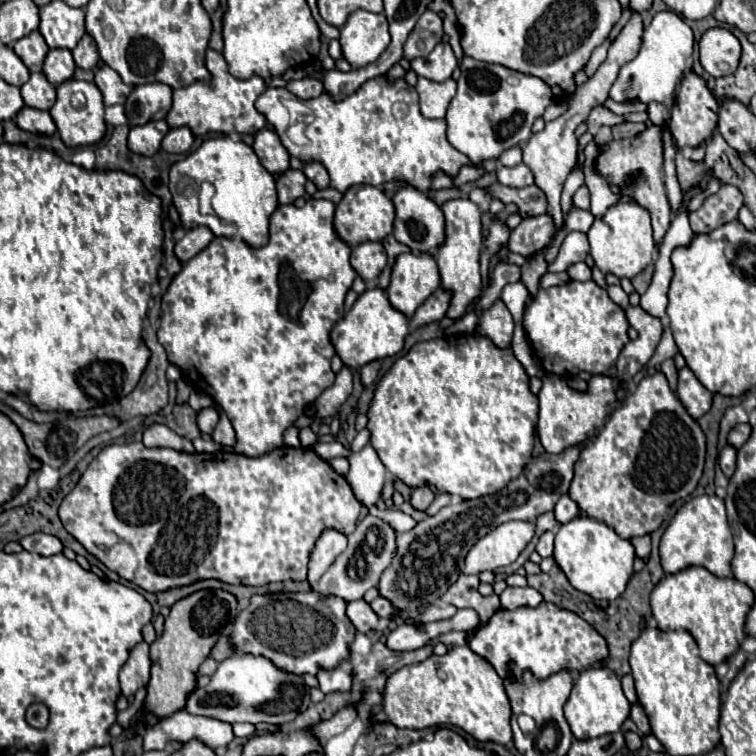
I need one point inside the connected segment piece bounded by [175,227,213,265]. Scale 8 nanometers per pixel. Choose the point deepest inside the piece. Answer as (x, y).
(198, 238)

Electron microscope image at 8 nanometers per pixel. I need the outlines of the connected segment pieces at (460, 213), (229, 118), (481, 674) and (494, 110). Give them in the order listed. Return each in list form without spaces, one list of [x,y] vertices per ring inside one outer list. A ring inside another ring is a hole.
[[[449,199],[441,205],[445,215],[445,241],[437,251],[437,265],[441,273],[441,287],[451,293],[447,317],[459,319],[467,313],[469,305],[483,293],[481,271],[479,271],[479,251],[483,241],[483,223],[481,211],[471,199]]]
[[[209,49],[207,51],[207,69],[213,79],[209,83],[193,83],[173,91],[173,107],[167,113],[167,123],[171,129],[181,125],[189,127],[193,135],[205,133],[239,133],[239,135],[255,135],[265,127],[265,117],[255,109],[255,99],[267,89],[267,83],[259,75],[251,75],[249,79],[237,79],[229,73],[227,61],[221,53]]]
[[[453,647],[447,655],[437,657],[431,655],[419,665],[407,665],[393,675],[389,675],[383,695],[383,713],[387,713],[389,723],[403,729],[427,729],[433,725],[455,725],[475,737],[477,741],[493,741],[499,745],[507,745],[513,741],[511,733],[511,703],[507,691],[503,687],[503,679],[495,673],[483,657],[471,653],[469,647]]]
[[[465,57],[461,61],[461,77],[457,95],[447,109],[447,139],[473,163],[499,157],[503,151],[517,147],[531,137],[531,125],[555,101],[551,87],[525,73],[515,73],[503,65],[489,65]]]

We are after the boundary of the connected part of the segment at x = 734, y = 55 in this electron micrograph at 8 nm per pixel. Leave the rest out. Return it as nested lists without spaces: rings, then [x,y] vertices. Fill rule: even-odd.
[[[723,27],[707,29],[699,41],[701,51],[701,65],[713,77],[731,75],[741,57],[741,43],[739,39]]]

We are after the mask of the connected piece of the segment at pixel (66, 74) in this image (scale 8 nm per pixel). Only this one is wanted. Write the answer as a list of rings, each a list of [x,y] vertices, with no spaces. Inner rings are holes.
[[[51,49],[43,61],[43,73],[49,83],[61,85],[63,81],[71,79],[75,71],[75,61],[69,49]]]

